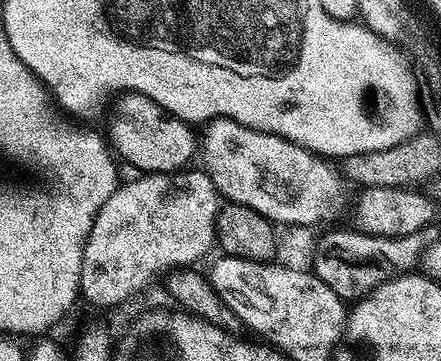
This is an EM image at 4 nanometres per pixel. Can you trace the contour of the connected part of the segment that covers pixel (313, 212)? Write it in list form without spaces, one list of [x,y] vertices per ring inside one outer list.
[[[218,118],[207,124],[204,141],[201,140],[201,156],[204,169],[212,179],[219,194],[227,201],[254,208],[260,215],[279,226],[307,225],[318,227],[321,221],[334,221],[346,209],[347,178],[334,169],[327,158],[300,147],[295,141],[284,139],[252,127],[244,127],[230,118]]]

